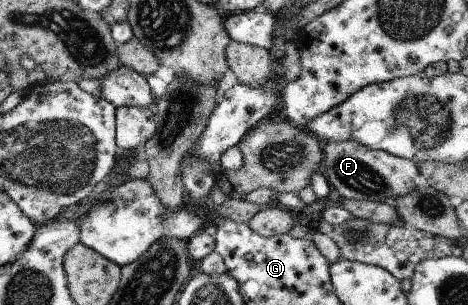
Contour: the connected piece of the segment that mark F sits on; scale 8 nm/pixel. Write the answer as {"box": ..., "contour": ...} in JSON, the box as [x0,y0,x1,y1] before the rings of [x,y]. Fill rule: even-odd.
{"box":[320,140,418,205],"contour":[[[343,140],[325,144],[320,171],[330,188],[336,190],[341,198],[393,205],[395,196],[403,196],[415,188],[413,178],[418,174],[416,166],[410,159],[393,156],[379,149],[365,148],[355,140]]]}

